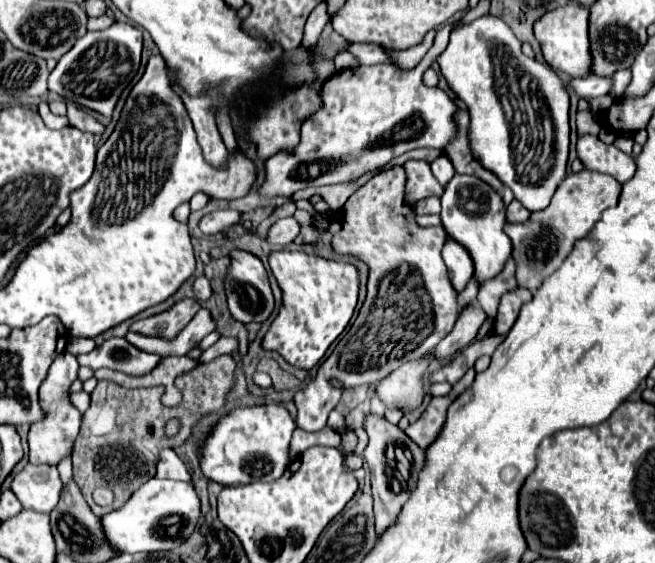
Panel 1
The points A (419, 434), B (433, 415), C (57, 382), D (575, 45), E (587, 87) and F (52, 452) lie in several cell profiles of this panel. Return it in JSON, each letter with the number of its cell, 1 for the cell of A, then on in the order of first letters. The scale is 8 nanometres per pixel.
{"A":1,"B":1,"C":2,"D":3,"E":4,"F":2}

